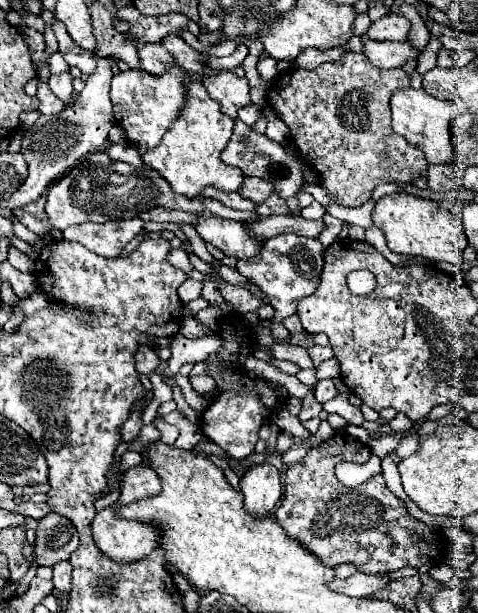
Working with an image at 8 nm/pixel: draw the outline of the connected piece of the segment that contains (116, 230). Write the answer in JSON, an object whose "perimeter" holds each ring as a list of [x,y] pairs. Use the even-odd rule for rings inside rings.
{"perimeter":[[[139,218],[111,220],[105,224],[69,226],[63,230],[63,238],[83,244],[85,248],[89,248],[99,256],[117,258],[125,248],[125,244],[131,238],[135,238],[141,230],[143,230],[143,222]]]}

